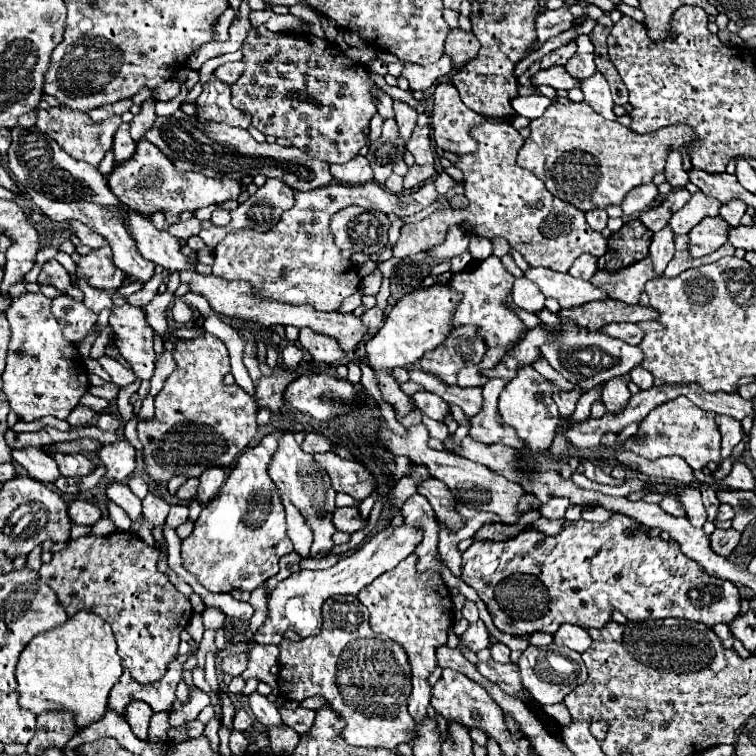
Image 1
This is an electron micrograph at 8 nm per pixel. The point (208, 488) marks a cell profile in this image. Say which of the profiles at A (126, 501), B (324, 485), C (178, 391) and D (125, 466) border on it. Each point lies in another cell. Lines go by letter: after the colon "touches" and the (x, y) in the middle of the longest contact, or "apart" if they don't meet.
A: apart
B: apart
C: touches (213, 467)
D: apart

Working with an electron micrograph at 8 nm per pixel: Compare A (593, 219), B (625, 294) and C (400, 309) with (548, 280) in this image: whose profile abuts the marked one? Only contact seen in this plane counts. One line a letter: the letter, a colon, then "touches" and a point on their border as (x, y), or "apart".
A: apart
B: touches (600, 287)
C: apart

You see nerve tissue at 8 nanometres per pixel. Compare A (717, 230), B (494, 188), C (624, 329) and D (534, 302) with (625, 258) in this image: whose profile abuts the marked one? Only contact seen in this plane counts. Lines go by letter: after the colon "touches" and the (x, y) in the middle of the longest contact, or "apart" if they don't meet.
A: apart
B: touches (605, 250)
C: apart
D: apart

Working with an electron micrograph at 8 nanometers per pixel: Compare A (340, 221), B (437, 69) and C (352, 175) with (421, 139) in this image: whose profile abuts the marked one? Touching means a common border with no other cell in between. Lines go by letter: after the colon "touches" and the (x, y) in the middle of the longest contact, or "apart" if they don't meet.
A: apart
B: apart
C: apart

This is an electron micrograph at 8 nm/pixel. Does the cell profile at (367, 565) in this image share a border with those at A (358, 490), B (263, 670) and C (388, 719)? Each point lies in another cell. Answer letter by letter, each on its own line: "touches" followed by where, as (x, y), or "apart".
A: apart
B: touches (265, 643)
C: touches (321, 614)

